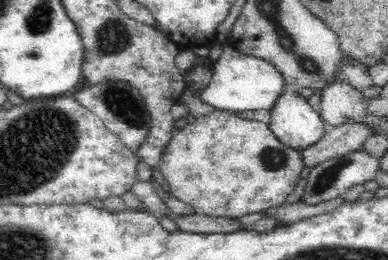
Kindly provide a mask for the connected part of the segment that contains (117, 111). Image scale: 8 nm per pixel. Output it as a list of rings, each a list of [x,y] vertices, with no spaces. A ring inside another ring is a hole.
[[[106,78],[100,83],[82,82],[73,91],[76,93],[72,97],[100,117],[104,121],[104,125],[132,150],[144,139],[144,136],[148,135],[147,131],[152,123],[150,113],[146,109],[146,103],[142,100],[141,93],[128,80]]]

